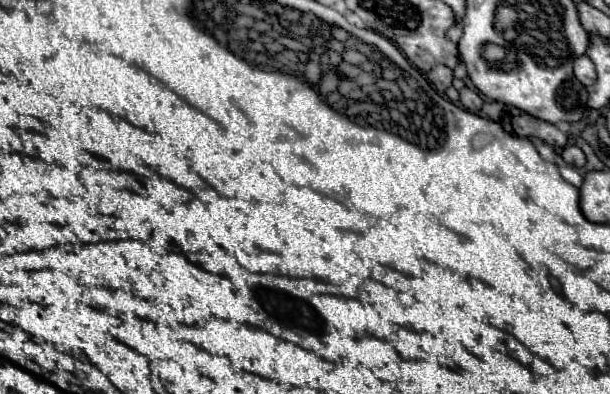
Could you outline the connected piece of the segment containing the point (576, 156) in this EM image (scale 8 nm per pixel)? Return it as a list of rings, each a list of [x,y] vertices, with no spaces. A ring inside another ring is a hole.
[[[566,146],[564,152],[562,152],[562,158],[564,158],[568,164],[576,166],[576,168],[582,168],[582,166],[586,164],[586,156],[584,156],[584,152],[582,152],[578,146]]]

